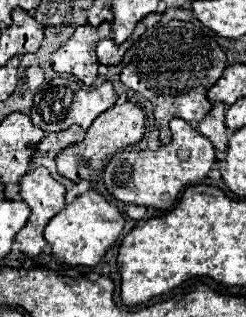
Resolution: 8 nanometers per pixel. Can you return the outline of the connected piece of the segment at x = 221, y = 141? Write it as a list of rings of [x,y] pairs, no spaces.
[[[215,104],[213,110],[195,126],[207,136],[219,152],[227,150],[227,126],[225,126],[225,104]]]

